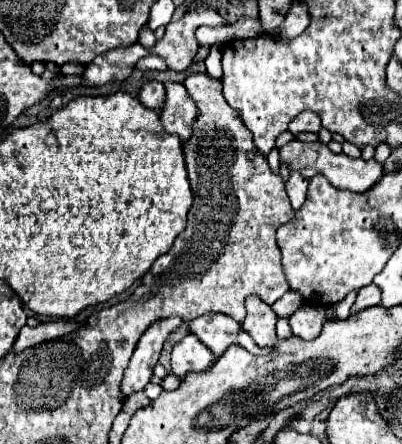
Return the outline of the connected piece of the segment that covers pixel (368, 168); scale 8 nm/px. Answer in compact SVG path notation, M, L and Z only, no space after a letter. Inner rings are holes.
M298 139L290 141L288 145L280 147L278 149L280 153L280 163L284 163L288 167L290 173L300 173L302 177L306 179L312 179L314 175L324 175L334 187L338 189L348 189L348 191L356 191L356 193L364 193L368 191L380 177L382 173L382 163L378 163L376 159L370 159L370 161L364 161L362 157L358 159L352 159L348 157L346 153L332 153L328 149L328 145L320 143L320 141L314 141L314 143L302 143Z

